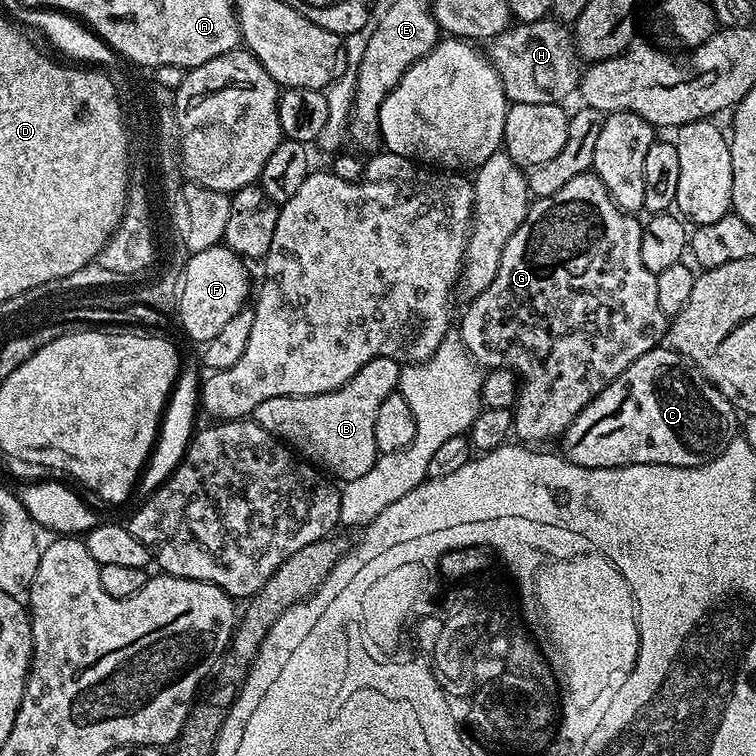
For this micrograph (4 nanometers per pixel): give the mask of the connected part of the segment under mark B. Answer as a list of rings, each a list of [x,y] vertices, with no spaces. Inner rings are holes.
[[[374,358],[337,392],[266,398],[266,402],[256,408],[254,419],[273,436],[291,445],[305,461],[319,466],[337,481],[362,478],[362,474],[374,466],[378,455],[374,442],[374,417],[384,399],[397,391],[401,367],[394,358]]]

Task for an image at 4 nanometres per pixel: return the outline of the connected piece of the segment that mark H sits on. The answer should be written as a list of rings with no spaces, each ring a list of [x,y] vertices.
[[[545,18],[529,24],[517,23],[505,32],[487,41],[486,55],[494,70],[502,78],[504,92],[512,104],[560,104],[568,95],[577,91],[582,73],[582,61],[576,55],[573,33],[555,18]]]

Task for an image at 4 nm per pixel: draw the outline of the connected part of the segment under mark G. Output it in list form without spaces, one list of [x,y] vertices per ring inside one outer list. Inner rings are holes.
[[[633,112],[607,113],[602,122],[602,131],[598,134],[594,146],[594,162],[591,170],[578,174],[578,178],[566,182],[566,186],[562,186],[562,190],[558,190],[555,194],[541,196],[531,201],[522,226],[518,226],[518,230],[514,230],[514,238],[510,238],[510,242],[506,242],[506,250],[502,250],[502,262],[498,262],[498,274],[494,274],[494,282],[490,282],[490,286],[486,290],[482,290],[482,294],[478,294],[469,303],[472,305],[465,310],[464,317],[460,320],[460,329],[458,329],[460,340],[468,355],[480,365],[481,369],[511,368],[516,373],[518,391],[512,412],[512,432],[515,439],[525,445],[540,446],[543,445],[540,444],[543,440],[554,439],[553,441],[555,441],[557,438],[563,437],[570,422],[574,422],[574,418],[578,418],[581,410],[595,396],[602,394],[602,390],[606,390],[606,386],[610,386],[610,382],[614,382],[614,378],[618,378],[618,374],[622,374],[622,370],[626,370],[634,361],[642,358],[642,354],[657,347],[665,339],[670,327],[670,320],[664,315],[662,306],[658,306],[656,273],[646,270],[646,266],[642,266],[642,224],[639,219],[636,221],[628,213],[636,211],[639,213],[644,207],[646,186],[642,182],[642,169],[645,166],[646,154],[650,151],[650,146],[656,143],[657,139],[657,129],[653,128],[650,122],[646,122],[646,118]]]

